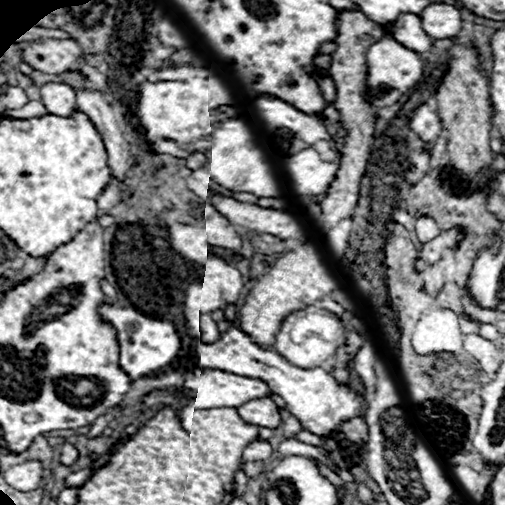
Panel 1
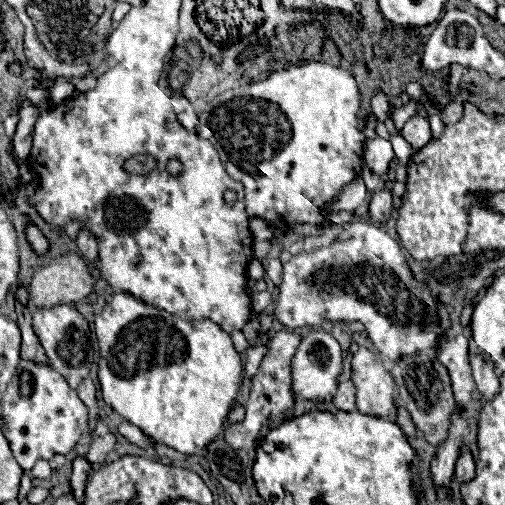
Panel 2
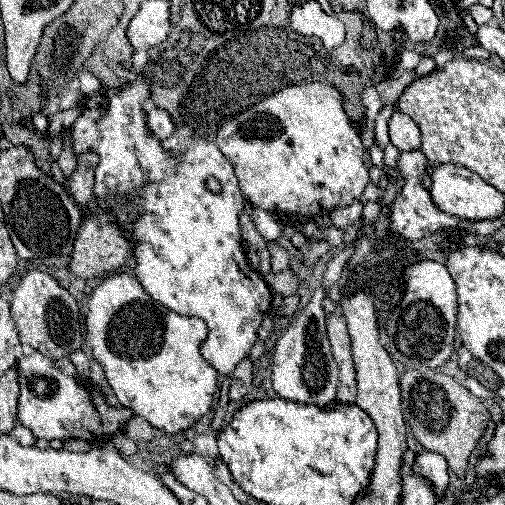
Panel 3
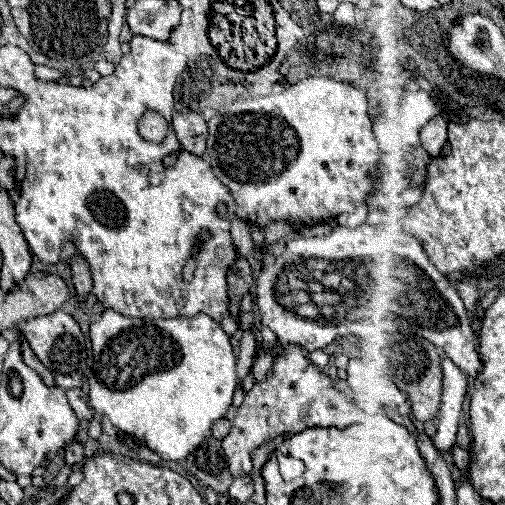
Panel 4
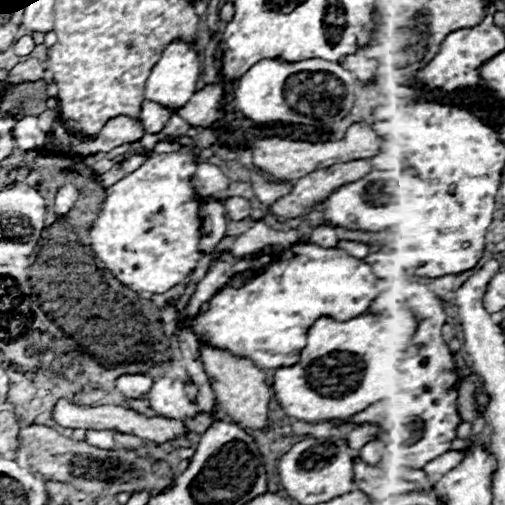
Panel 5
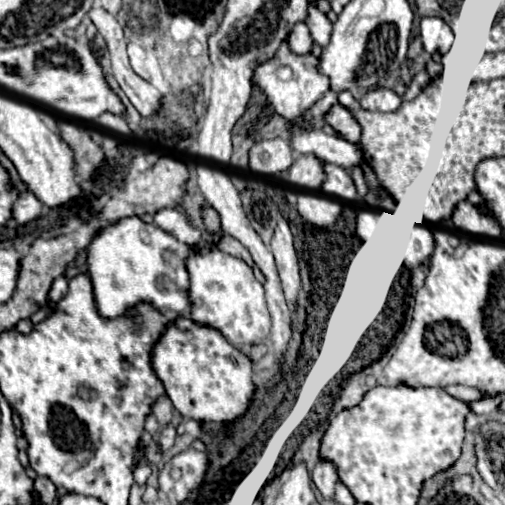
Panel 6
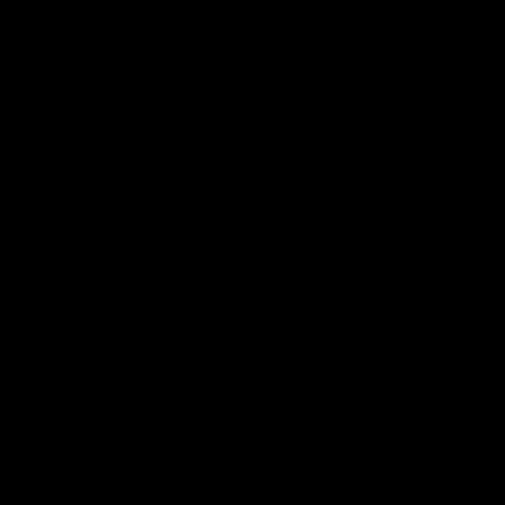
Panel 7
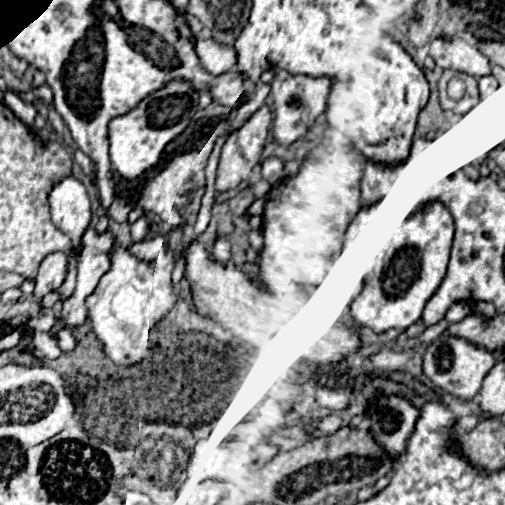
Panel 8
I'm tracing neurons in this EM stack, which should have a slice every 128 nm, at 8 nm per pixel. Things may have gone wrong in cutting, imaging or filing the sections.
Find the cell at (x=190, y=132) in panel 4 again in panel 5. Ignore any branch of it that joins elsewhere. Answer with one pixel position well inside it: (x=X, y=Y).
(x=136, y=385)

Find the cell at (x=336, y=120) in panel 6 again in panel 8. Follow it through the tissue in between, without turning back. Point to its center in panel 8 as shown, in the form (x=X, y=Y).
(x=52, y=270)

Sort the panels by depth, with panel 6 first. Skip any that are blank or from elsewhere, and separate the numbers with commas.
6, 1, 8, 5, 3, 2, 4

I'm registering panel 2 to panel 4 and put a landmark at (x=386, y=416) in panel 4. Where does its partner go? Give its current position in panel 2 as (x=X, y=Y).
(x=398, y=431)

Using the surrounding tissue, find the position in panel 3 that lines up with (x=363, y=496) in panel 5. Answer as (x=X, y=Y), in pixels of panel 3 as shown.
(x=12, y=347)

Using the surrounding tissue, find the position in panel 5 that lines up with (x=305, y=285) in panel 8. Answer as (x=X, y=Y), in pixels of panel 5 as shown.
(x=254, y=354)

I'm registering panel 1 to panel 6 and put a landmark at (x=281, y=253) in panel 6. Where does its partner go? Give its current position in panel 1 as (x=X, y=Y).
(x=227, y=231)

